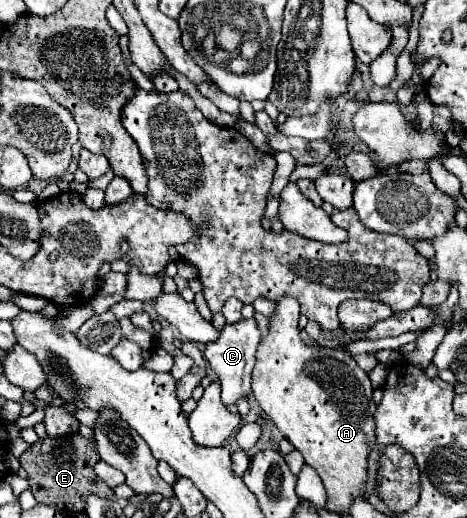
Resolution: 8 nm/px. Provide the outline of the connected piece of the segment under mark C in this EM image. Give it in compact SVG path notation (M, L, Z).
M254 318L250 320L238 320L236 324L226 324L220 338L212 344L206 346L204 350L204 356L208 358L212 370L218 374L220 378L220 384L222 384L222 402L228 406L228 404L236 404L238 398L250 394L250 374L252 374L252 368L254 368L254 354L256 354L256 348L258 348L258 342L260 342L260 330L258 330L258 324Z

